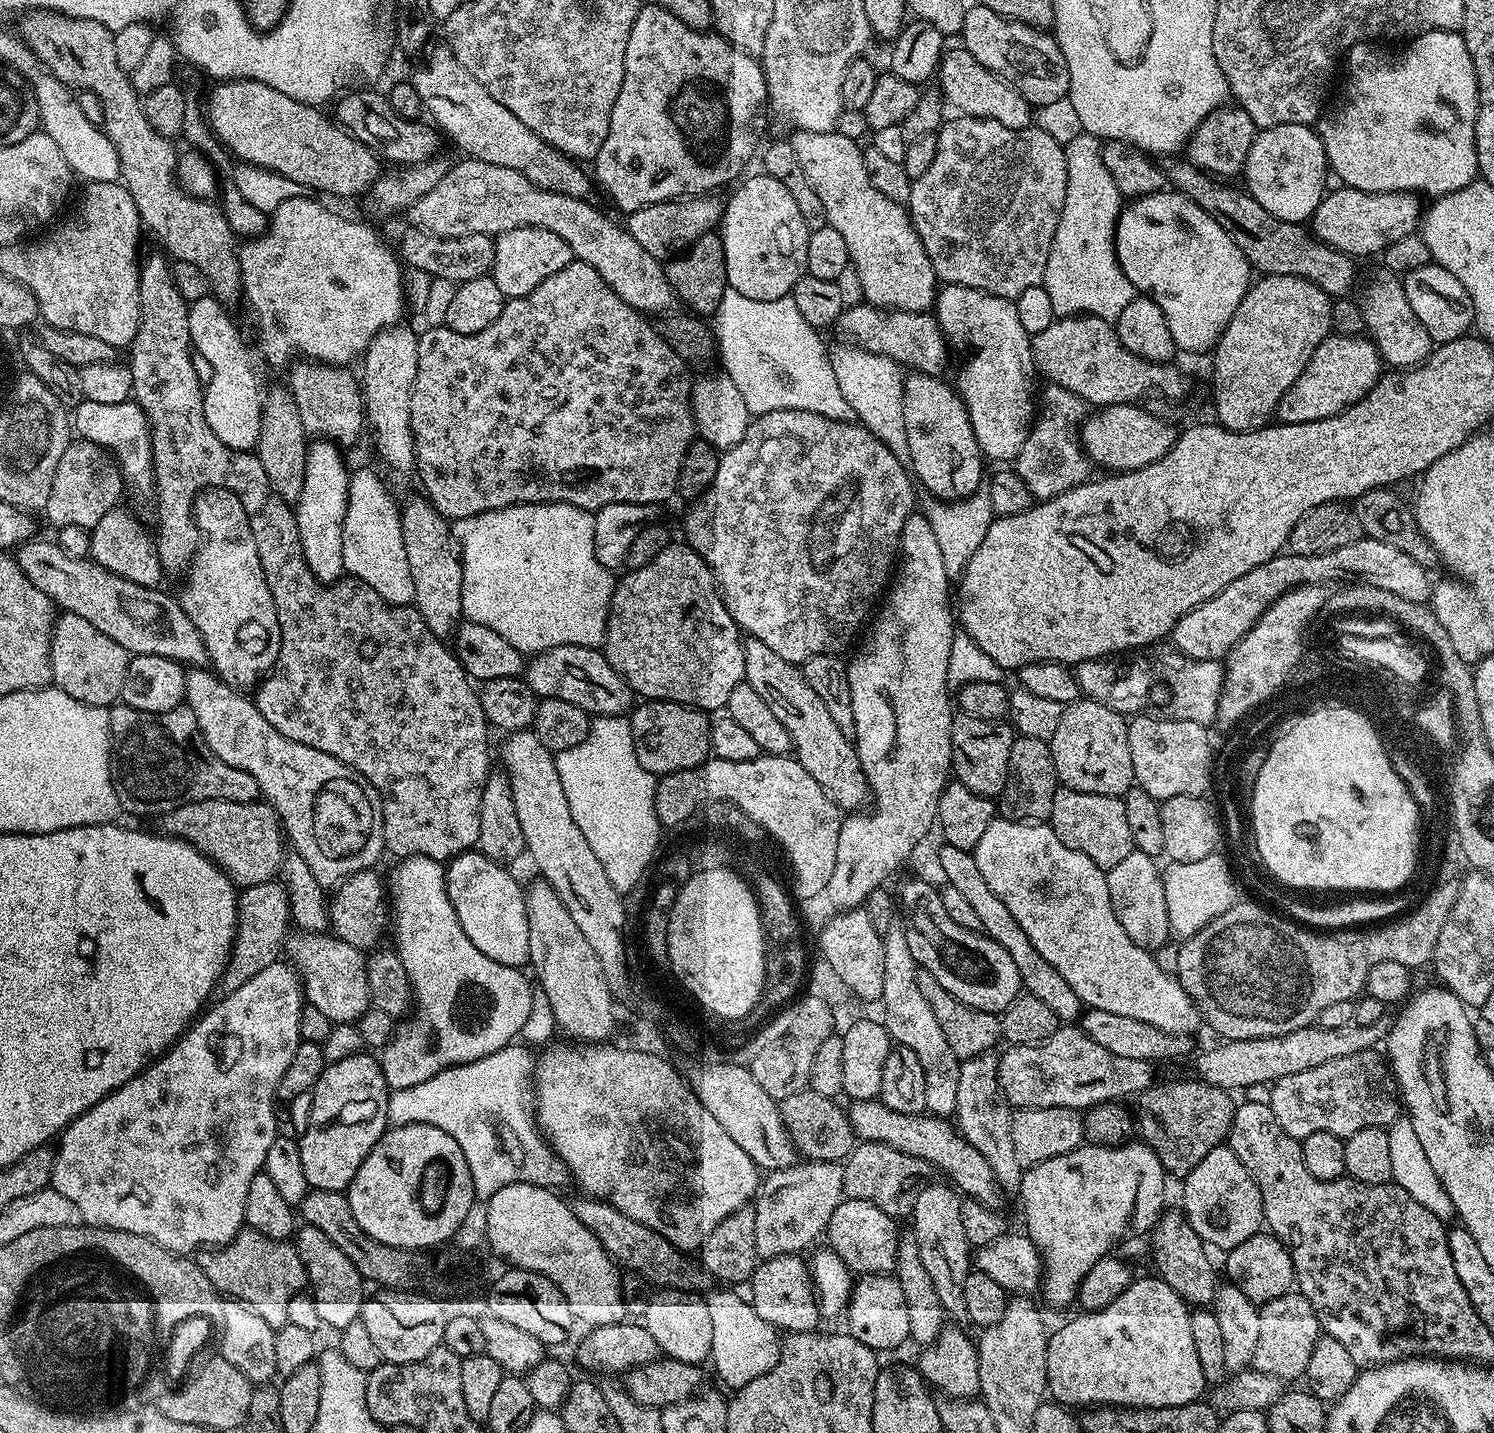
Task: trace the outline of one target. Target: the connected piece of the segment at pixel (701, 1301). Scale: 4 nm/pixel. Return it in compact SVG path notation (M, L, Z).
M660 1290L651 1297L642 1317L646 1330L650 1330L654 1342L658 1342L661 1353L669 1360L703 1365L711 1357L714 1330L710 1326L710 1310L707 1299L692 1290Z

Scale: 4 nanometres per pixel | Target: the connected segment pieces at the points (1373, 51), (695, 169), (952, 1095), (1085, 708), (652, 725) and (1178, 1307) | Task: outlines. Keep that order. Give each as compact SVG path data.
M1434 30L1411 37L1403 45L1404 53L1383 52L1380 48L1379 43L1365 42L1355 44L1346 53L1348 69L1340 101L1333 112L1325 111L1318 121L1329 169L1342 178L1344 187L1367 192L1410 192L1439 198L1462 190L1478 176L1476 75L1463 35Z
M652 2L649 8L648 5L641 7L638 18L634 18L630 38L626 42L626 70L622 78L622 90L618 90L618 102L614 102L614 110L610 114L610 134L606 134L606 142L602 142L602 150L598 150L594 161L595 183L596 180L600 183L601 190L621 208L621 213L624 214L638 210L645 204L660 204L664 200L715 193L720 190L716 188L722 187L723 184L731 185L741 175L739 172L751 162L752 155L755 152L757 155L761 140L760 128L756 123L763 118L767 104L768 87L764 81L764 69L760 67L757 57L740 52L719 34L713 34L711 31L695 32L693 28L687 28L682 22L678 22L678 18L674 18L674 14L662 10L659 3Z
M892 919L883 938L885 971L880 995L884 1004L882 1023L899 1047L909 1048L918 1054L918 1062L922 1062L922 1074L926 1074L927 1111L941 1118L951 1117L956 1111L961 1060L954 1054L954 1050L950 1050L950 1042L946 1042L946 1034L942 1034L942 1026L938 1026L938 1017L934 1010L930 1010L926 998L922 998L922 989L918 987L918 965L906 942L903 919Z
M1081 698L1065 704L1050 747L1056 779L1065 788L1123 798L1136 784L1134 762L1130 759L1128 720L1102 702Z
M644 700L631 709L634 754L647 772L659 778L671 772L696 768L709 759L710 720L701 709L675 704L673 700Z
M1159 1275L1133 1279L1132 1285L1110 1306L1097 1312L1081 1311L1080 1316L1068 1320L1048 1338L1046 1350L1046 1378L1048 1392L1055 1403L1076 1410L1081 1406L1115 1406L1118 1408L1177 1408L1197 1403L1206 1392L1206 1381L1198 1353L1194 1351L1194 1337L1190 1334L1192 1312L1184 1299Z

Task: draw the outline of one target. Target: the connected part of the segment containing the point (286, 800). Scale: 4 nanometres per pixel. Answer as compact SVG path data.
M193 667L185 675L185 680L184 704L192 711L194 718L198 718L198 730L206 746L210 746L210 750L214 750L222 762L238 766L238 770L246 770L246 774L256 779L261 797L280 815L280 823L291 847L310 866L310 870L314 870L314 878L318 878L323 888L335 889L355 872L377 867L380 855L386 852L384 811L378 790L374 790L366 777L338 758L322 750L314 750L314 746L302 746L302 742L294 742L278 734L278 730L274 730L274 726L262 718L255 699L248 697L247 700L243 691L230 687L207 667Z

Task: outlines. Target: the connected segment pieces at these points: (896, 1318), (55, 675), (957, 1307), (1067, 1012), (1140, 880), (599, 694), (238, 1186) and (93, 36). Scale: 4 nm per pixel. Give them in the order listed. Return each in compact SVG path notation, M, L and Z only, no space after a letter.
M892 1274L860 1276L852 1286L846 1319L847 1335L870 1346L877 1354L888 1352L891 1348L900 1348L904 1343L907 1345L912 1335L910 1314L906 1314L906 1294L902 1294L902 1286Z
M61 611L56 623L52 625L52 645L50 646L50 666L52 667L52 684L61 688L70 698L78 698L78 702L86 702L90 706L108 708L120 700L122 682L126 679L126 670L130 654L114 638L106 638L102 630L90 626L86 618L78 618L78 614Z
M928 1182L917 1191L910 1223L918 1242L922 1266L926 1266L930 1280L934 1282L934 1294L938 1294L938 1302L942 1302L949 1317L960 1318L966 1310L964 1283L974 1268L974 1252L966 1238L966 1230L962 1227L961 1193L955 1187L944 1184Z
M941 843L939 847L940 853L937 854L936 860L940 863L945 878L948 879L945 880L947 887L960 891L968 899L980 923L979 931L989 936L994 942L998 942L998 946L1002 946L1006 954L1014 958L1014 966L1018 966L1023 991L1029 996L1046 1002L1046 1006L1050 1006L1050 1010L1054 1010L1054 1014L1062 1022L1079 1021L1082 1015L1082 1005L1074 994L1074 990L1070 990L1070 982L1066 982L1066 978L1062 978L1062 974L1058 974L1058 970L1054 970L1054 966L1050 966L1050 962L1046 962L1046 958L1042 958L1038 950L1034 950L1034 944L1030 942L1030 938L1026 938L1022 926L1014 922L1014 914L1006 910L1006 902L1002 902L1002 898L998 898L998 894L994 894L994 890L986 886L986 878L978 874L975 855L958 846L945 843Z
M1133 850L1122 858L1122 862L1118 862L1118 866L1106 872L1110 902L1114 906L1114 914L1118 914L1118 922L1122 922L1122 930L1130 934L1135 944L1149 950L1158 949L1170 940L1171 926L1167 917L1161 869L1153 857Z
M554 646L545 652L535 653L527 661L526 679L528 687L540 698L558 698L562 702L570 702L582 711L597 716L622 716L633 707L634 693L631 688L605 658L600 648L587 648L586 646Z
M277 962L266 966L266 970L254 974L250 982L242 982L238 990L221 997L221 1000L216 1005L213 1003L159 1060L152 1061L143 1072L130 1078L130 1082L126 1082L116 1092L111 1092L109 1096L102 1098L93 1108L83 1112L60 1133L58 1137L60 1149L56 1148L54 1152L55 1160L50 1184L58 1190L58 1194L70 1198L70 1202L74 1202L78 1210L82 1210L85 1225L94 1228L113 1228L122 1230L126 1234L138 1234L142 1238L153 1240L167 1252L177 1254L192 1254L209 1246L229 1244L241 1228L245 1227L244 1211L246 1194L250 1194L250 1182L254 1182L254 1178L263 1169L270 1144L278 1135L276 1087L278 1082L282 1082L282 1074L286 1074L286 1066L294 1062L294 1054L302 1043L300 1019L306 1001L300 977L295 967L288 962Z
M32 10L23 17L19 31L22 33L27 45L40 59L45 68L50 70L58 82L62 82L70 89L79 91L92 91L101 99L105 109L110 110L106 116L106 131L110 142L118 150L120 159L120 180L128 189L130 198L134 198L134 206L138 206L141 225L148 228L160 239L165 253L173 261L191 262L202 270L208 279L211 295L221 302L227 300L240 300L242 296L242 269L238 255L238 240L233 236L230 226L226 222L224 212L219 203L212 200L200 200L196 196L184 191L176 178L178 151L169 137L158 134L150 126L144 113L141 93L136 91L133 77L118 66L118 57L114 51L114 33L102 22L90 22L86 18L63 16L60 12L46 12Z

